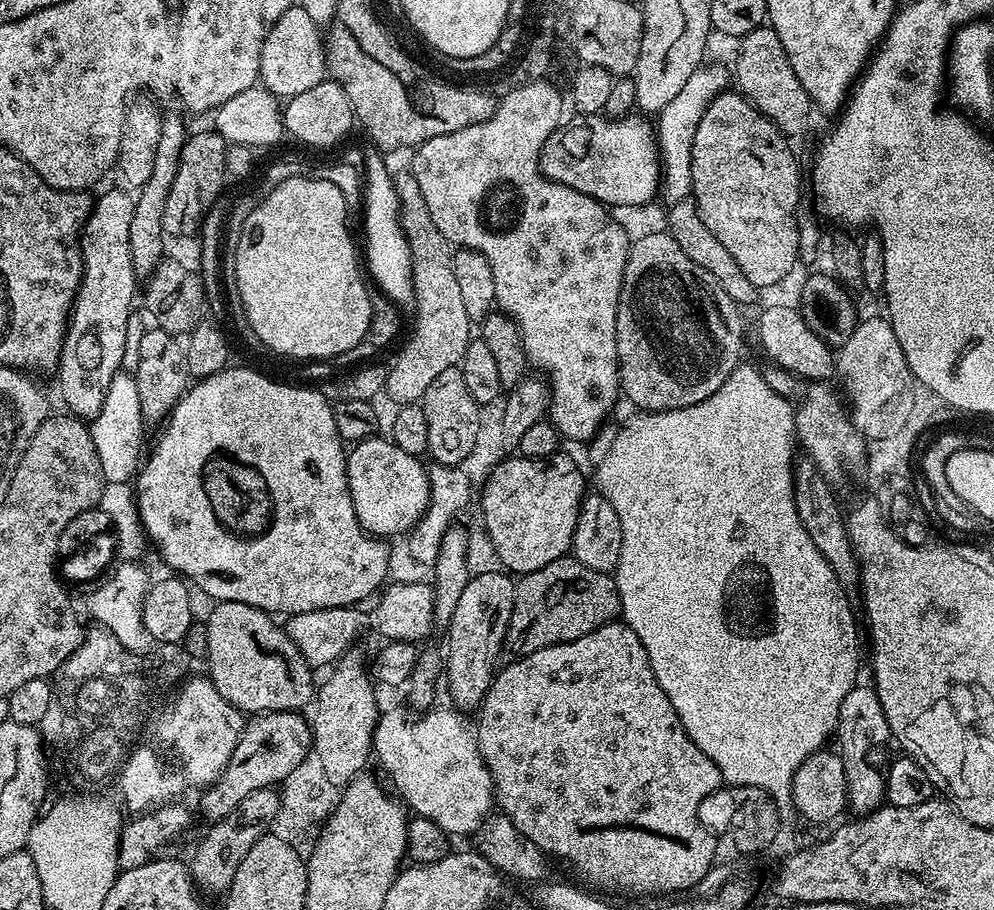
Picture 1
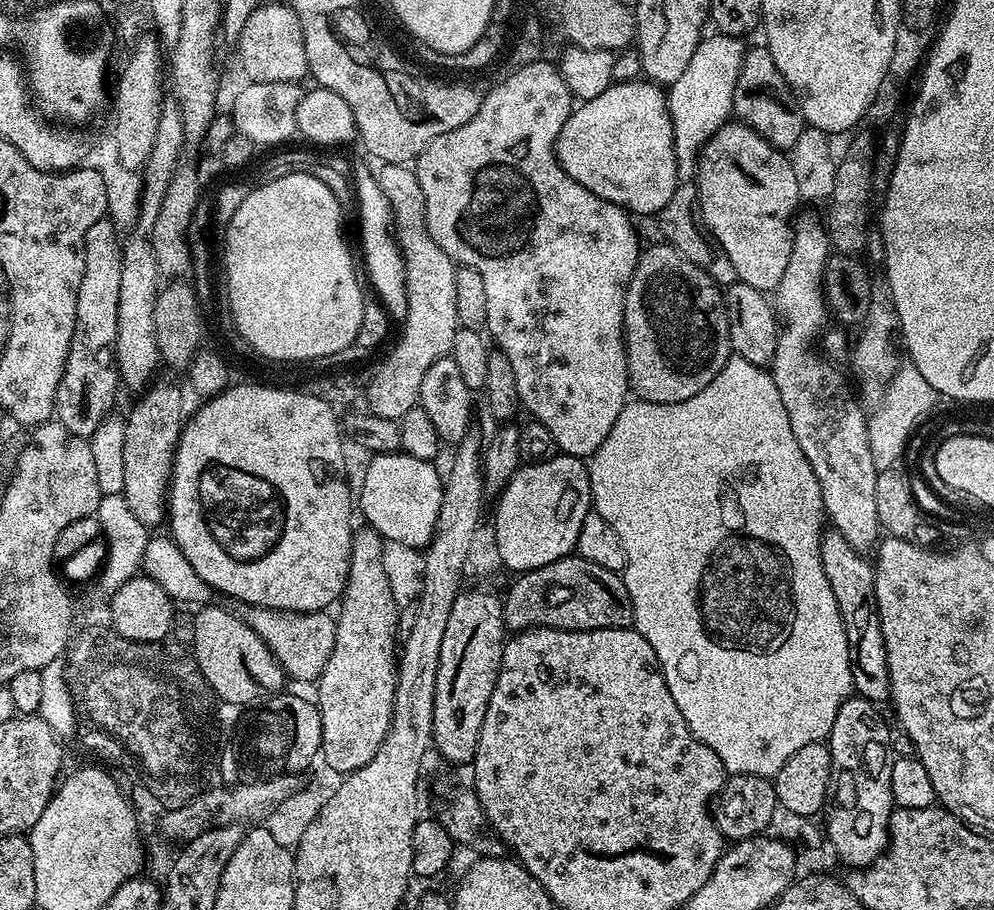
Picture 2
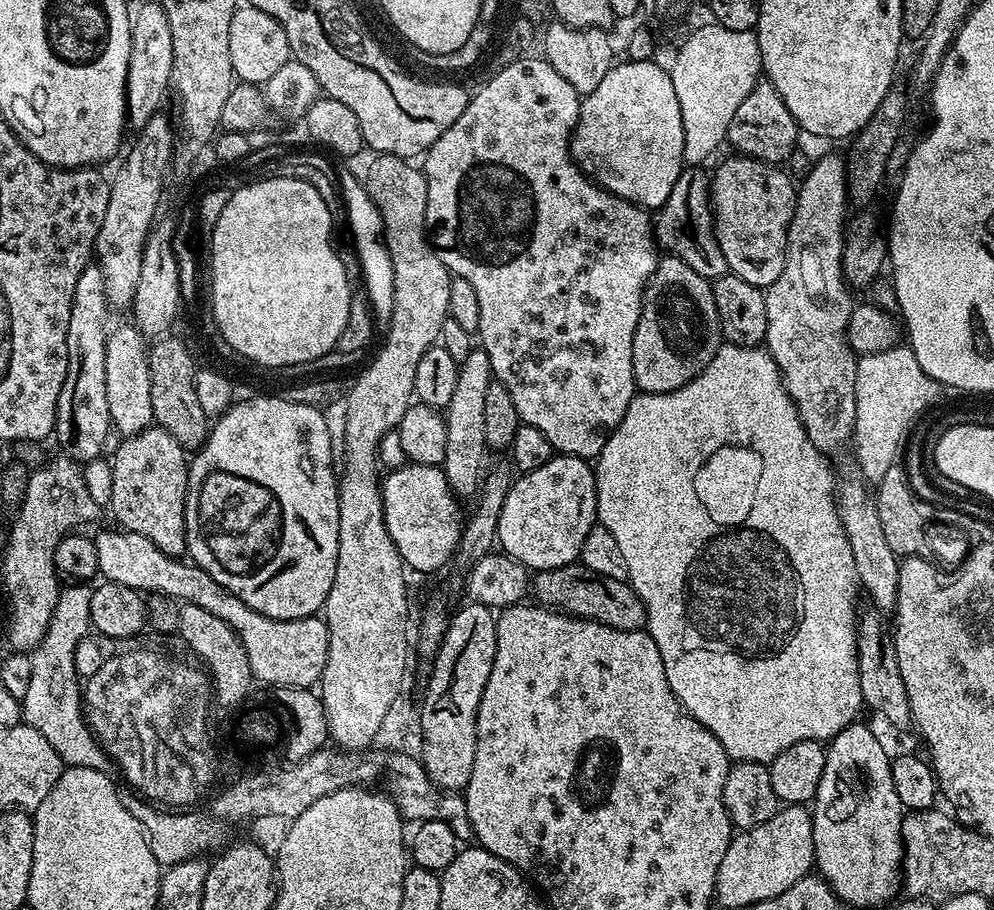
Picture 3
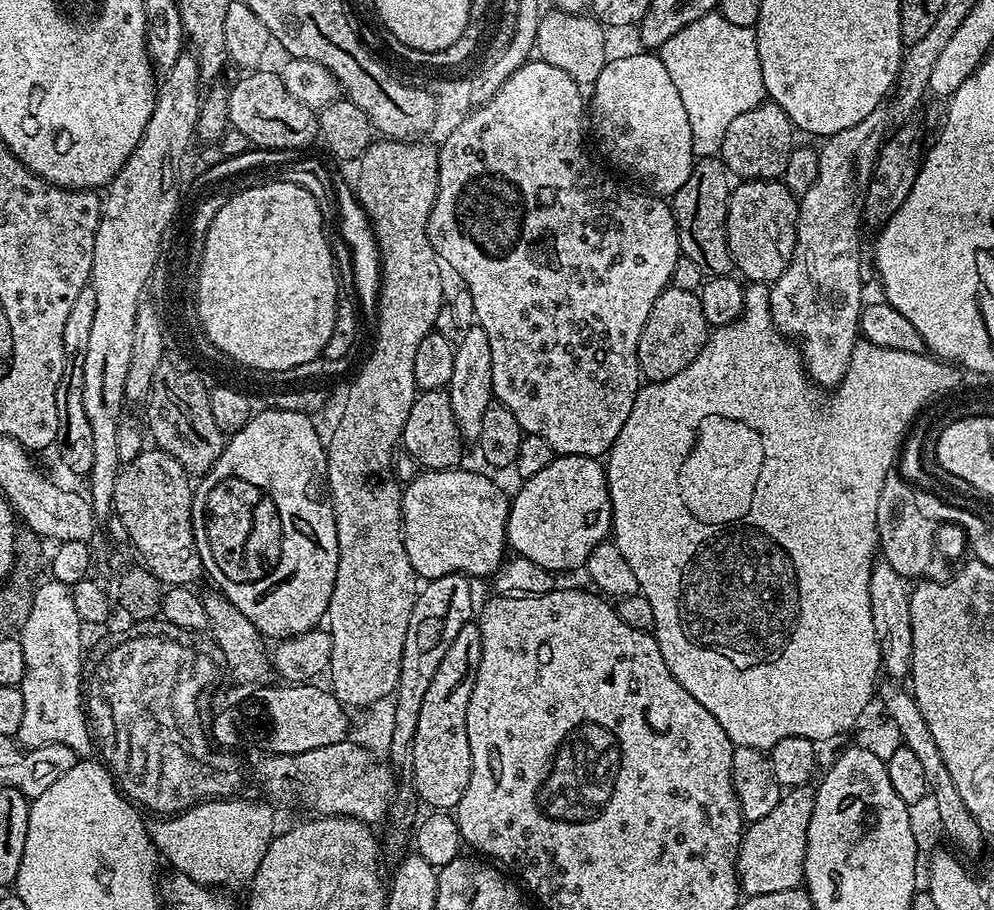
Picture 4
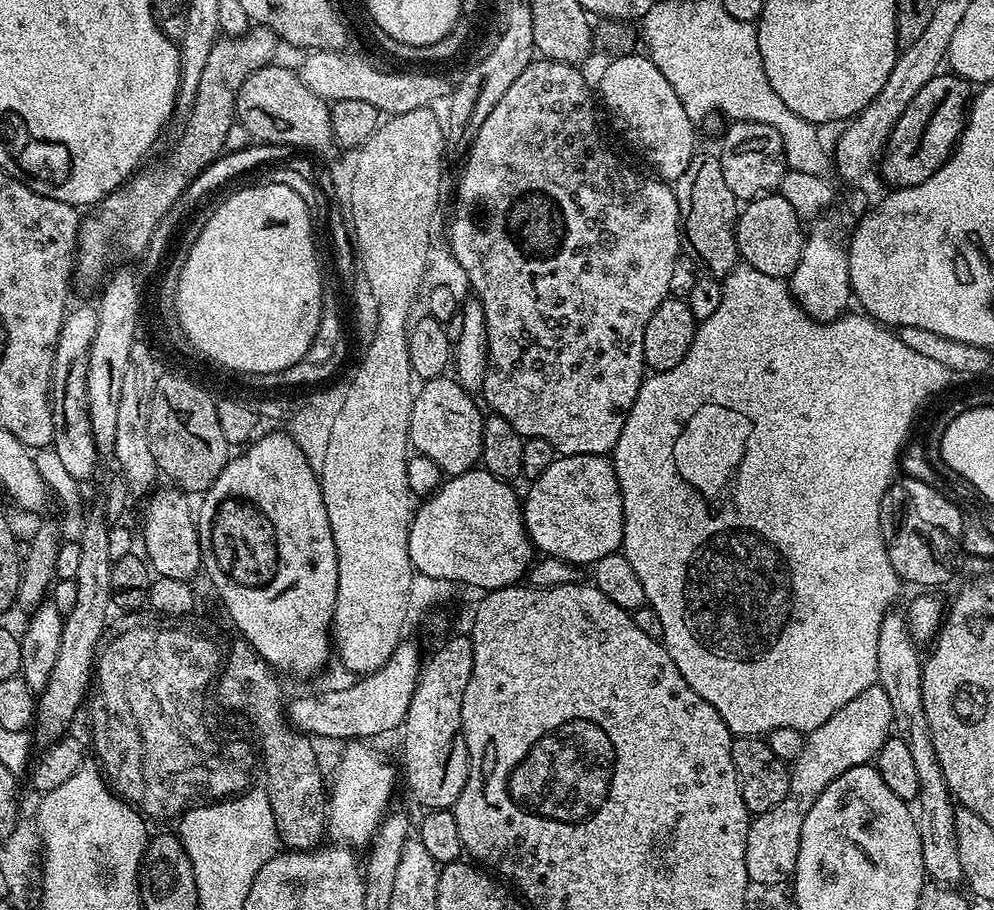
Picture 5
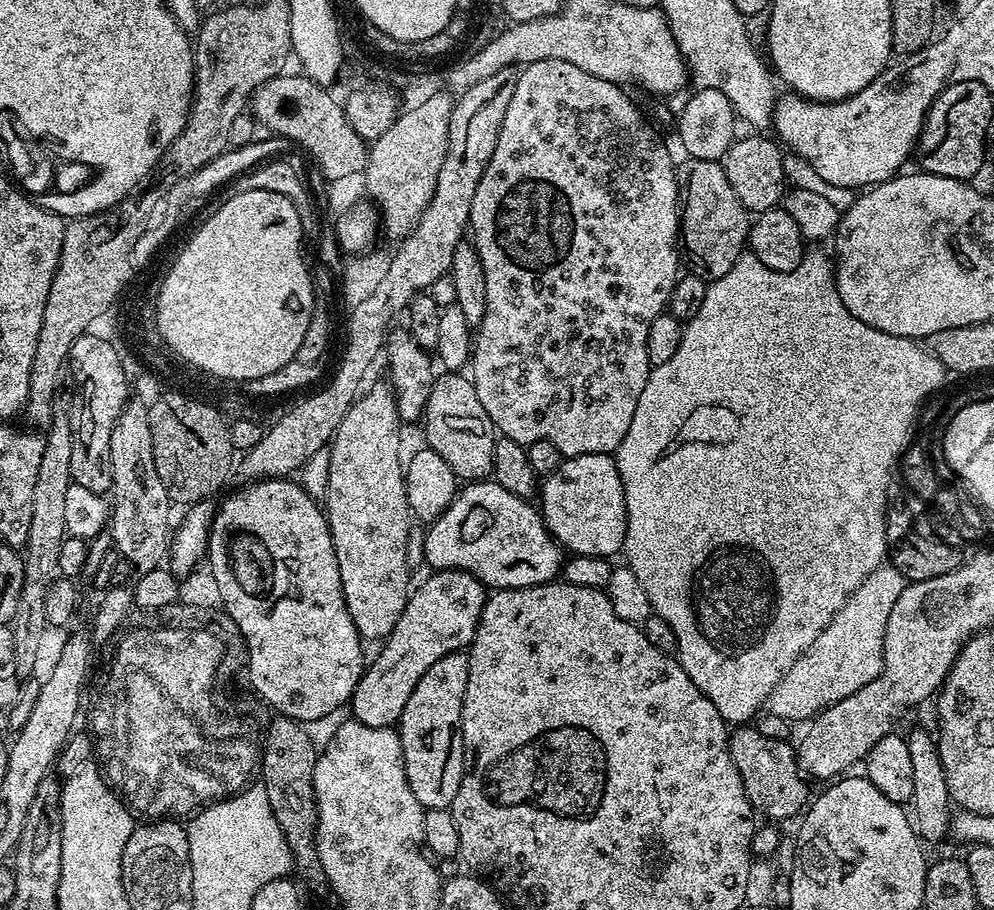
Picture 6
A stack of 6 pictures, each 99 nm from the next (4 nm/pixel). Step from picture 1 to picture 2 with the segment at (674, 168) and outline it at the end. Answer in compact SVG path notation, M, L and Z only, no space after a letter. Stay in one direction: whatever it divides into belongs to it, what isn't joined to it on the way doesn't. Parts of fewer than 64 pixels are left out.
M712 34L712 37L701 39L699 46L694 50L694 58L686 65L682 78L675 80L667 89L668 113L674 130L674 158L676 159L676 174L681 181L688 182L695 177L696 160L704 149L704 143L719 130L723 124L729 123L733 115L734 86L738 82L738 74L742 70L746 44L739 36L721 36Z

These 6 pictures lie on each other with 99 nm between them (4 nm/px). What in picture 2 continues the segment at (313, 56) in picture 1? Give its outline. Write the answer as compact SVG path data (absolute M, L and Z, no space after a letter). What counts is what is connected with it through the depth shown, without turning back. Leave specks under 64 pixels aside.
M261 3L247 16L242 34L236 38L236 44L242 70L253 84L284 81L299 83L309 73L301 23L296 12L287 3Z

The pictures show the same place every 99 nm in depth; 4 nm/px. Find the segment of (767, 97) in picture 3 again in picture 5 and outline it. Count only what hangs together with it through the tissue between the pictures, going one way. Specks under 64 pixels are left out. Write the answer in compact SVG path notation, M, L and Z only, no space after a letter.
M738 120L727 125L724 141L720 144L718 155L722 166L722 175L726 177L726 186L736 196L737 201L747 202L758 196L779 189L786 171L782 138L778 138L778 130L774 126L766 126L762 122Z

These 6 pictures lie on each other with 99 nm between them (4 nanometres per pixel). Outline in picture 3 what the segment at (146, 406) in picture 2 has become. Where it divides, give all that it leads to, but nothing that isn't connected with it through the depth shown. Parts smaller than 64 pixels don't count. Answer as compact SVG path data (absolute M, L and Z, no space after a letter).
M151 426L133 436L123 437L121 444L116 448L116 457L111 457L110 463L114 474L114 494L110 511L116 515L121 529L134 534L142 534L142 538L150 538L158 550L168 556L177 558L185 555L188 543L186 542L186 522L184 521L184 499L188 493L188 466L189 453L166 429Z

